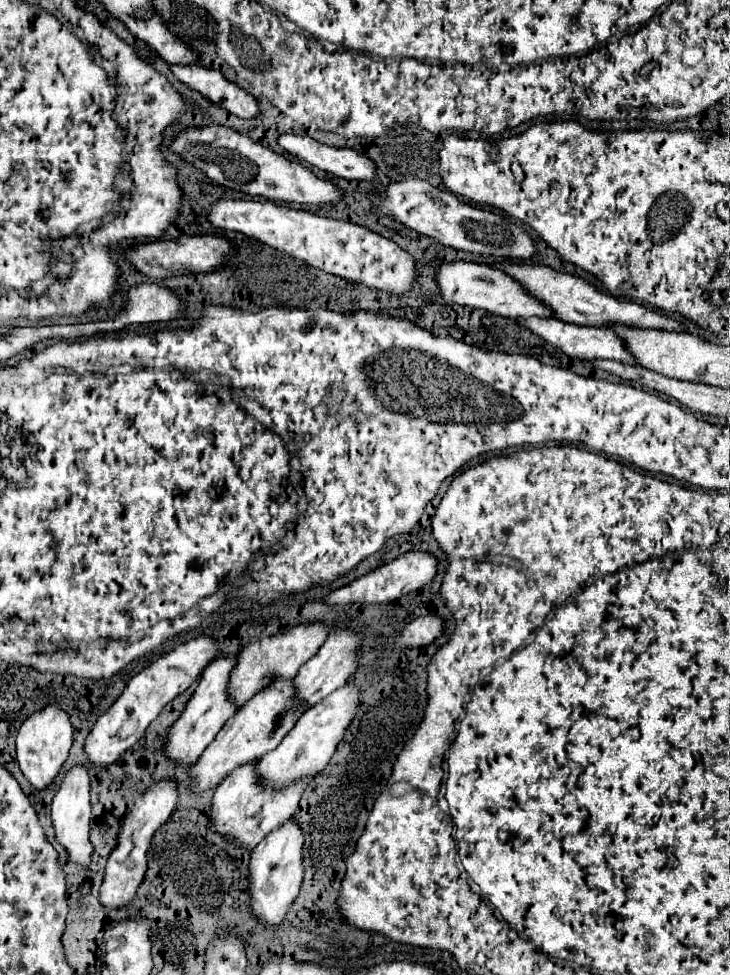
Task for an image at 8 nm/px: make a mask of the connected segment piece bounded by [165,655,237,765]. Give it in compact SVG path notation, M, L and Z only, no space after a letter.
M221 655L213 663L207 665L207 669L201 675L199 687L195 689L195 695L187 703L183 715L169 729L167 743L165 743L167 757L177 757L177 761L181 761L183 765L189 765L191 761L197 761L201 757L201 753L205 751L205 747L221 731L225 721L237 711L237 705L227 691L227 681L229 681L229 675L231 675L231 669L233 669L235 661L237 661L237 657L233 657L233 655Z

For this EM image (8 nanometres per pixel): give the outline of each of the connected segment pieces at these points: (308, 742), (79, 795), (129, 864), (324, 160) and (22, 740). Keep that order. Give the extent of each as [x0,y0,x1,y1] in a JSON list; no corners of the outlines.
[[257,683,359,787],[53,765,93,865],[101,779,177,909],[279,135,377,181],[17,705,73,789]]

